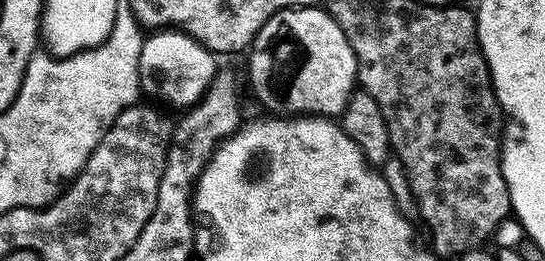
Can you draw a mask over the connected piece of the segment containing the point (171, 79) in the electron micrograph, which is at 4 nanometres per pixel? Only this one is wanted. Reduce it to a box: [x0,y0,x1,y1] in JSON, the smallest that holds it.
[138,31,215,105]

